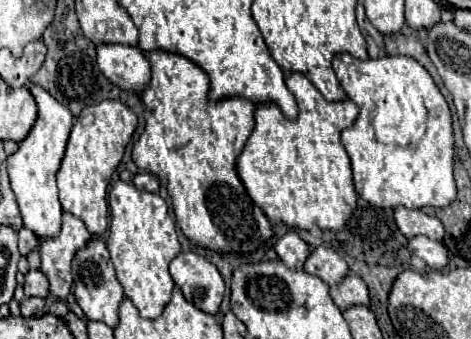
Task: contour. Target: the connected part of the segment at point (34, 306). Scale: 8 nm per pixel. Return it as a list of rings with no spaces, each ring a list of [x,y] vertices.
[[[29,297],[25,303],[21,303],[21,315],[23,317],[39,317],[47,311],[47,303],[39,297]]]

